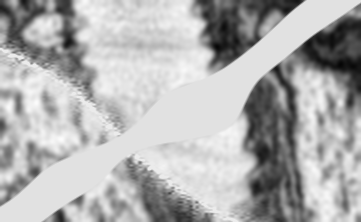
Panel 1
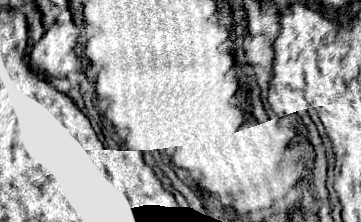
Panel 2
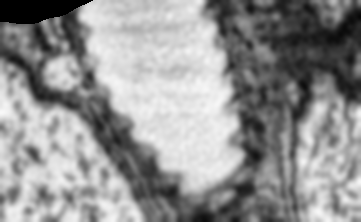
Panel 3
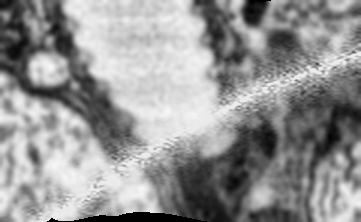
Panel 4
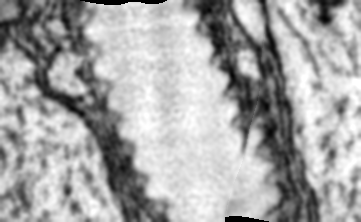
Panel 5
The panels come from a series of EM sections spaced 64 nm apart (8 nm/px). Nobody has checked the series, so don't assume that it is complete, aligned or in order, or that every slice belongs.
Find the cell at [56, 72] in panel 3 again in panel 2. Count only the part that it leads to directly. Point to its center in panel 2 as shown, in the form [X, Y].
[54, 54]

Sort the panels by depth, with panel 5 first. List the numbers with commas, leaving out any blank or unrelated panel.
5, 2, 1, 3, 4

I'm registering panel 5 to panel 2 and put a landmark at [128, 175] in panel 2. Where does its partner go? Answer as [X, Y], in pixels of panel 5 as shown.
[96, 206]

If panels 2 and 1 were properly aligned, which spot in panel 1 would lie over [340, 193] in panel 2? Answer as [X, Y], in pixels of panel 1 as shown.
[309, 221]

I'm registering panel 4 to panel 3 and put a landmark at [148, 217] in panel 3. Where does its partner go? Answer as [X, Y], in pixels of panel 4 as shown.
[155, 189]

